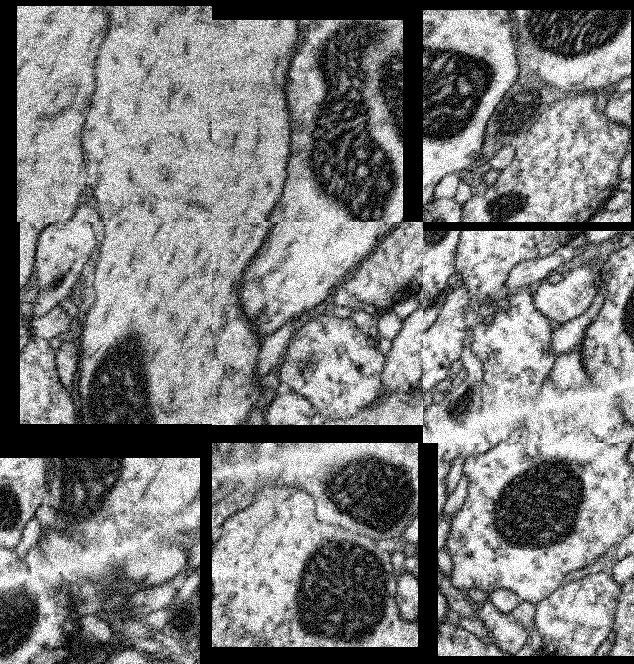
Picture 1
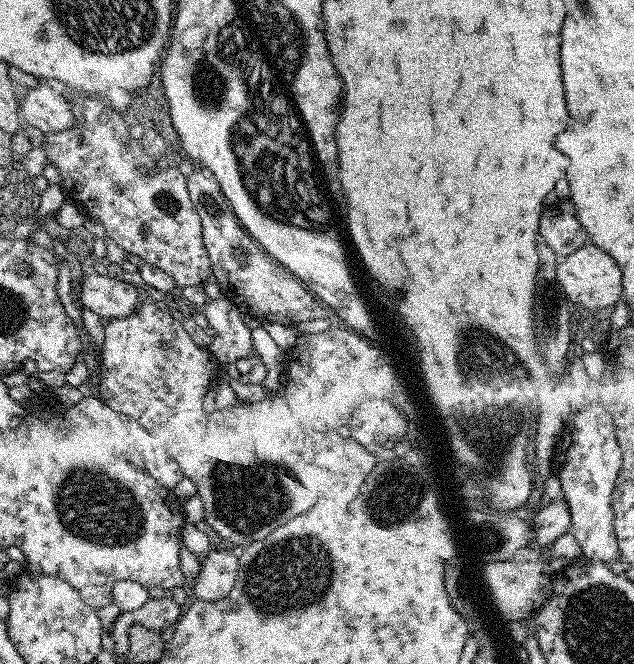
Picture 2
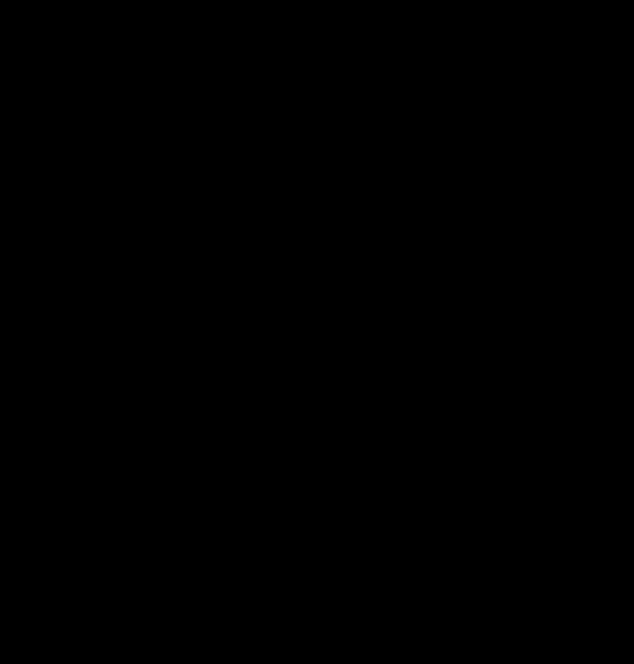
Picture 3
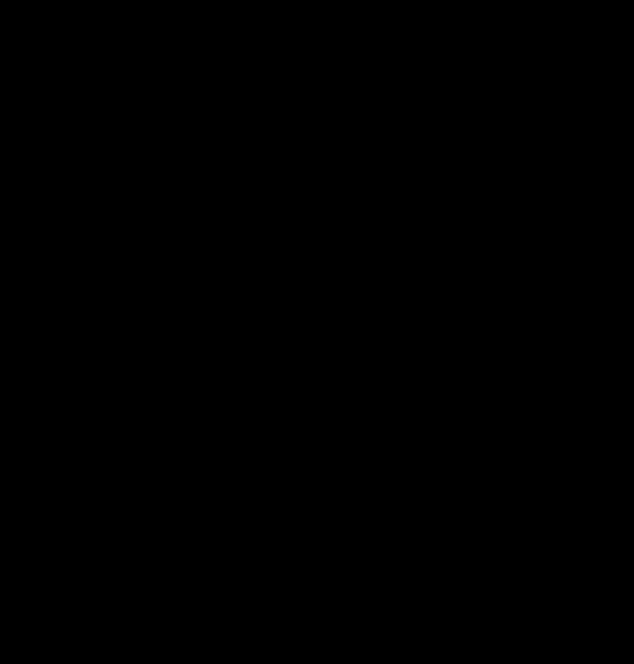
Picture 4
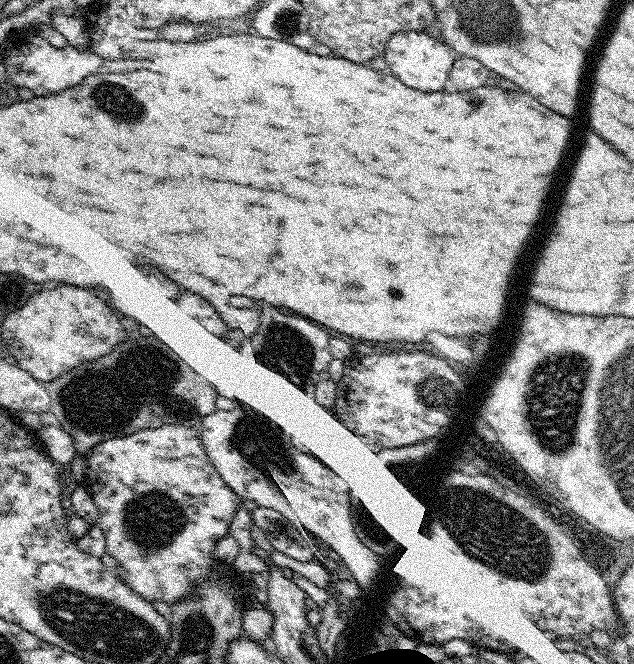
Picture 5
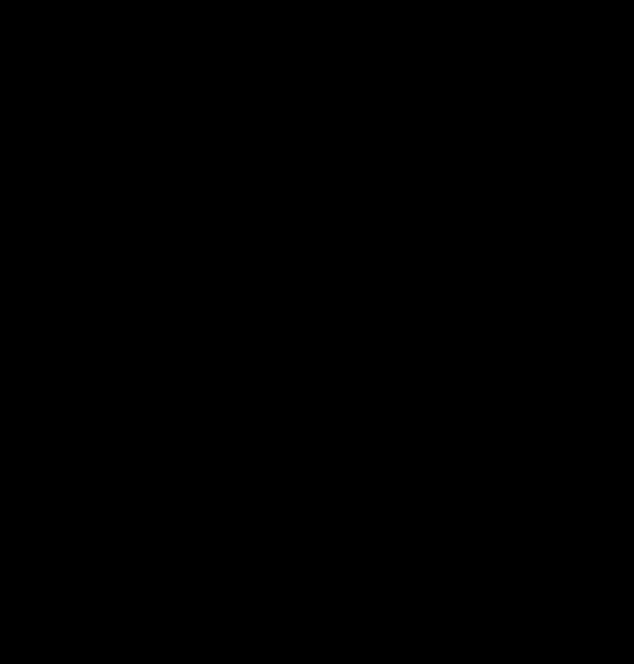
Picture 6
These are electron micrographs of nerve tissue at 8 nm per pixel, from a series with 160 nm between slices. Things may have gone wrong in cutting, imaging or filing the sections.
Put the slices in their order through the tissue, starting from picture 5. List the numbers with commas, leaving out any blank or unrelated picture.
5, 1, 2

